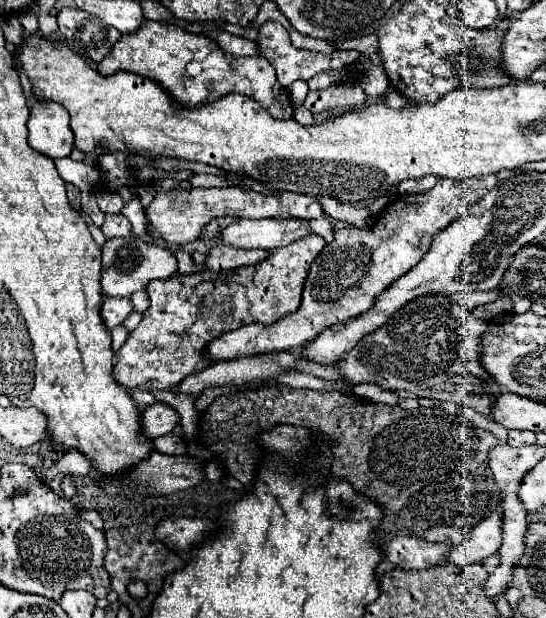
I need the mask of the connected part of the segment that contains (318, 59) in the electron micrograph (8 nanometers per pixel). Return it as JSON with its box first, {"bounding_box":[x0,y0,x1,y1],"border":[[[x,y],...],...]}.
{"bounding_box":[258,22,360,88],"border":[[[266,22],[262,28],[260,28],[260,36],[258,36],[258,46],[260,46],[260,52],[262,56],[276,68],[276,76],[278,76],[278,82],[288,88],[292,82],[296,80],[310,80],[312,76],[316,76],[318,72],[326,72],[326,70],[350,70],[360,52],[358,50],[336,50],[334,54],[318,54],[318,52],[310,52],[310,50],[300,50],[300,48],[294,48],[294,44],[290,42],[290,34],[288,30],[278,24],[278,22]]]}

